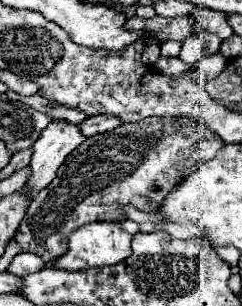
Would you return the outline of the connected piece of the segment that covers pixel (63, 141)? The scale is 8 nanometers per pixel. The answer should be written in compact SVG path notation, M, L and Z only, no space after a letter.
M52 120L52 124L48 124L40 134L38 142L34 142L30 176L20 194L26 198L34 198L40 190L44 190L54 180L58 166L84 140L86 138L74 124L64 120Z

